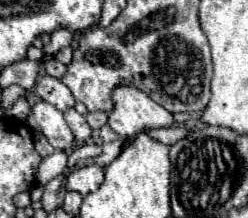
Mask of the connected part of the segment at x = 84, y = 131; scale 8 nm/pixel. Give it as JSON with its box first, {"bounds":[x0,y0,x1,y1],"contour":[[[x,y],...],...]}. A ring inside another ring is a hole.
{"bounds":[64,109,92,143],"contour":[[[72,109],[72,111],[66,111],[64,117],[66,117],[66,123],[68,123],[68,127],[72,129],[72,133],[74,133],[74,137],[76,137],[78,143],[90,139],[92,129],[90,129],[90,125],[86,123],[86,117],[84,117],[84,115],[80,115],[80,113],[76,113],[76,109]]]}

